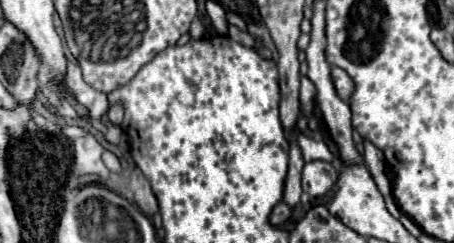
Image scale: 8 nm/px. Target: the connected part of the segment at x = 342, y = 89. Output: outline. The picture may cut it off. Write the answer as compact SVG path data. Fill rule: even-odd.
M333 68L333 82L335 82L335 90L337 90L337 94L341 96L341 100L345 100L345 102L349 102L349 98L351 98L351 94L355 92L355 84L353 84L353 80L351 80L351 76L345 72L345 70L341 70L341 68Z

